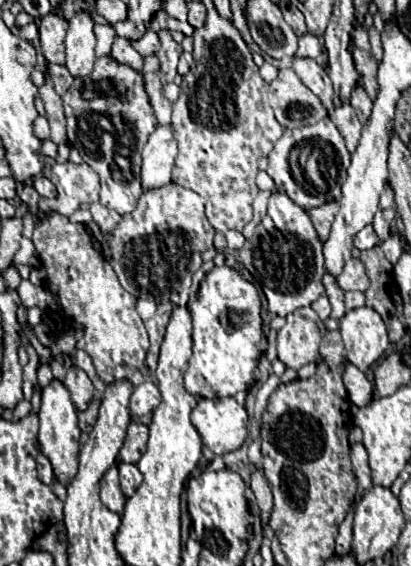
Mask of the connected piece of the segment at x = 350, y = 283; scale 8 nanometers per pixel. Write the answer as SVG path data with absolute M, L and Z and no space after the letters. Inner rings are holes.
M358 259L346 261L344 271L336 277L336 283L342 291L366 291L368 289L368 277L366 277L364 265Z

